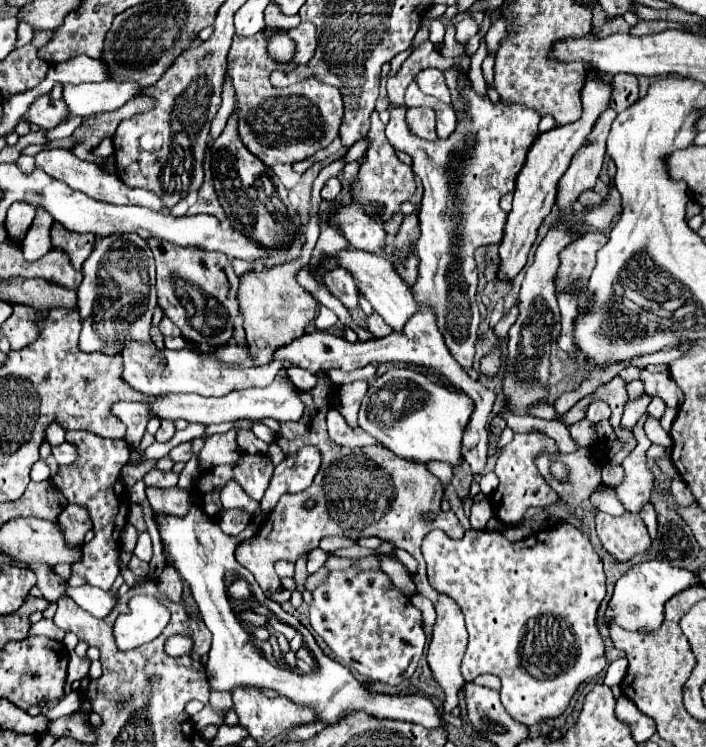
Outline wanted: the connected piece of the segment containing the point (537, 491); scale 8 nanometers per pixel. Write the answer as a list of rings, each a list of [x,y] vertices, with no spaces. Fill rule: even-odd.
[[[515,434],[515,438],[499,450],[495,458],[495,474],[499,478],[499,486],[493,494],[491,504],[501,524],[515,526],[523,518],[527,508],[555,506],[561,500],[561,496],[543,480],[543,476],[537,470],[535,458],[539,458],[541,454],[559,454],[555,440],[549,438],[547,434]]]

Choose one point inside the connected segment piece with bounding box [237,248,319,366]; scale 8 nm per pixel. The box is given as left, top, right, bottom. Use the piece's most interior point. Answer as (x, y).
(276, 309)

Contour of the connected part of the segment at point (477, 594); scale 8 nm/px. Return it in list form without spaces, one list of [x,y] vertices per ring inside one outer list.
[[[561,522],[555,524],[553,528],[547,530],[539,530],[533,536],[527,536],[525,540],[519,542],[509,542],[503,534],[497,532],[487,532],[487,530],[467,530],[463,538],[459,540],[451,540],[443,530],[433,530],[425,536],[423,540],[423,556],[427,562],[427,574],[429,574],[429,582],[433,584],[435,590],[449,594],[459,608],[465,614],[465,624],[467,624],[467,632],[469,632],[469,644],[467,644],[467,652],[461,664],[461,674],[465,680],[475,680],[479,674],[497,674],[501,678],[501,702],[505,706],[505,710],[521,724],[531,726],[541,722],[541,718],[557,718],[565,712],[565,708],[569,706],[569,700],[573,698],[575,690],[579,688],[581,682],[597,676],[603,668],[605,668],[605,646],[603,646],[603,638],[599,636],[599,630],[595,628],[595,620],[597,620],[597,608],[601,604],[601,600],[605,598],[605,572],[603,572],[603,562],[599,558],[599,554],[595,552],[593,544],[589,542],[589,538],[571,522]]]

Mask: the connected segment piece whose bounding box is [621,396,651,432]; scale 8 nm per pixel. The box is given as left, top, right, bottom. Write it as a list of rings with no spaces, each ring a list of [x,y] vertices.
[[[643,396],[639,400],[629,400],[625,404],[625,412],[623,412],[623,418],[621,418],[621,428],[623,430],[629,430],[633,432],[635,424],[639,422],[639,418],[647,412],[647,404],[649,404],[649,396]]]

